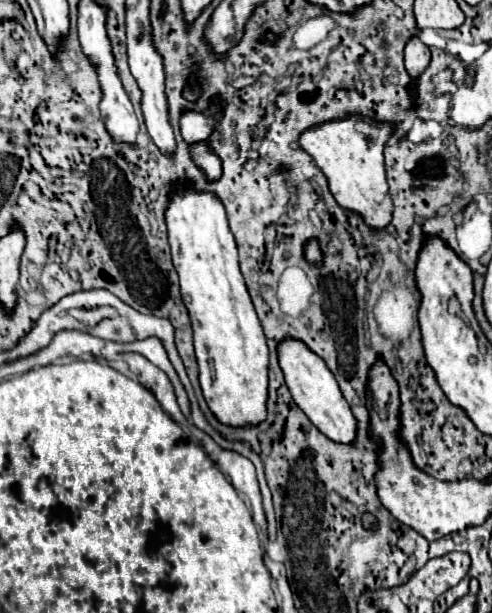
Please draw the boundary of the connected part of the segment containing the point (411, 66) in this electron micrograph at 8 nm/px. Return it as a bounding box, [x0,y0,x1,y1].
[405,36,431,98]

